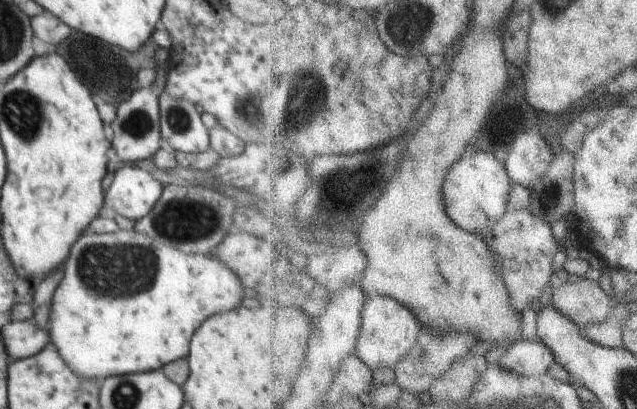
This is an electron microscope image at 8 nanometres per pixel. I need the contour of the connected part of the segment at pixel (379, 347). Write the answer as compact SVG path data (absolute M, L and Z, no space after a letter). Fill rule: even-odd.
M378 296L369 299L363 316L363 333L356 353L369 364L374 371L381 368L397 369L398 364L417 346L424 331L419 316L409 310L403 302L391 296Z

